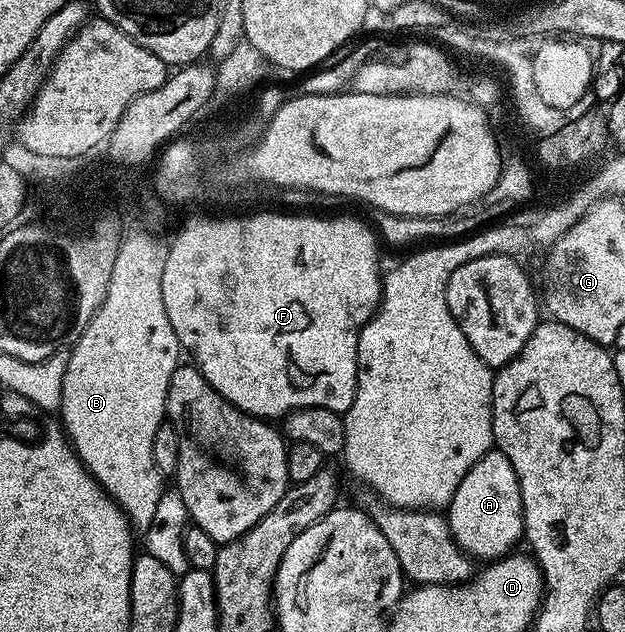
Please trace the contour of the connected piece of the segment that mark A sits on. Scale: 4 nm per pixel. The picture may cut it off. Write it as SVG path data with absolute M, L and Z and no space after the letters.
M493 447L481 459L477 459L473 467L469 467L469 475L461 479L461 487L457 487L445 516L455 542L472 559L480 557L480 562L490 563L508 556L518 546L515 544L523 537L521 487L517 483L513 463L509 463L500 449Z

